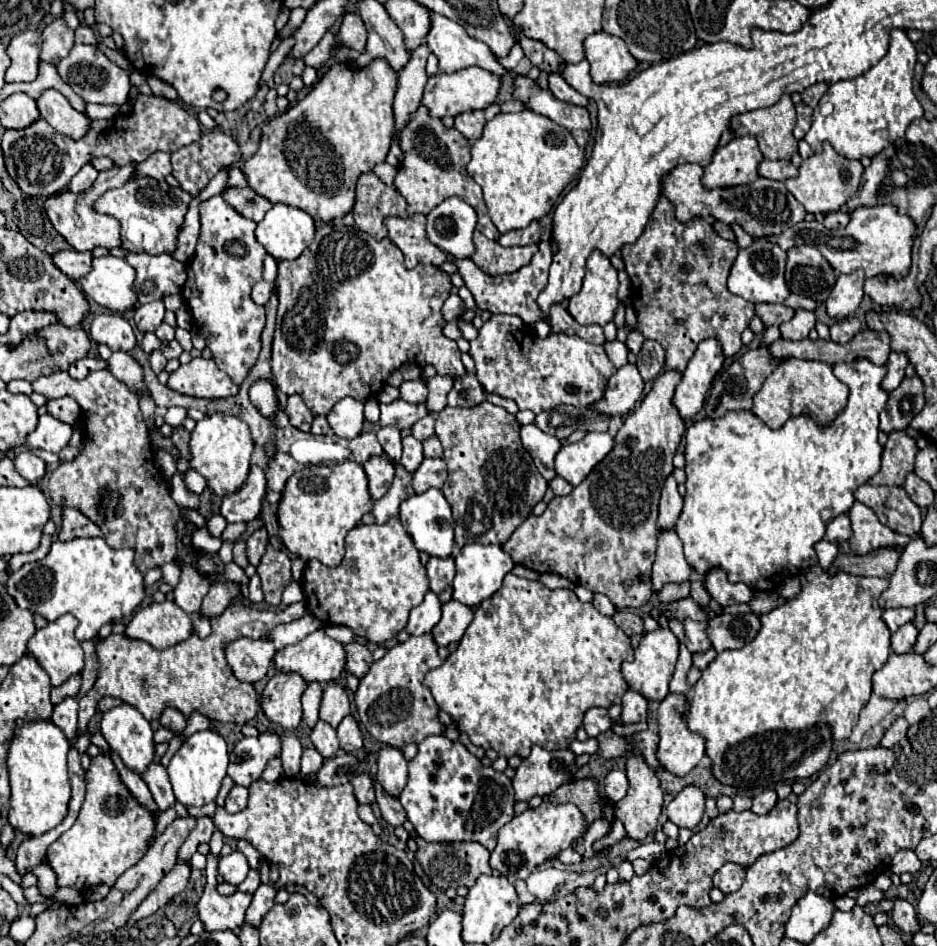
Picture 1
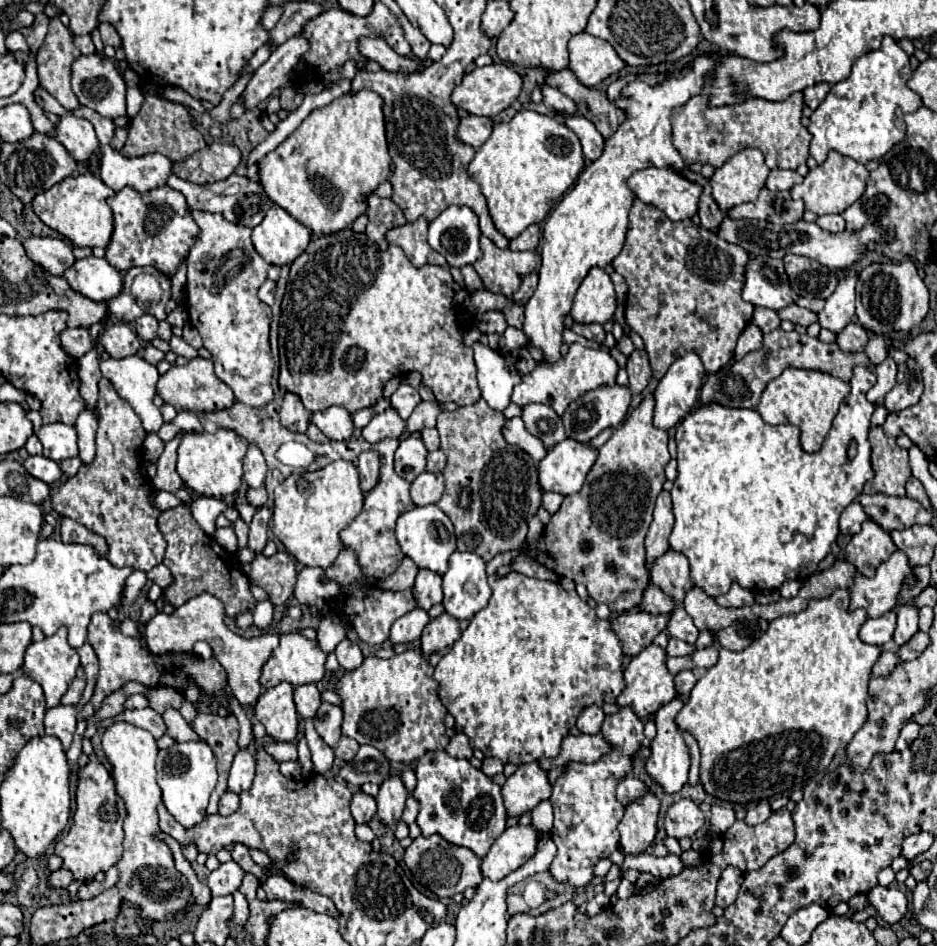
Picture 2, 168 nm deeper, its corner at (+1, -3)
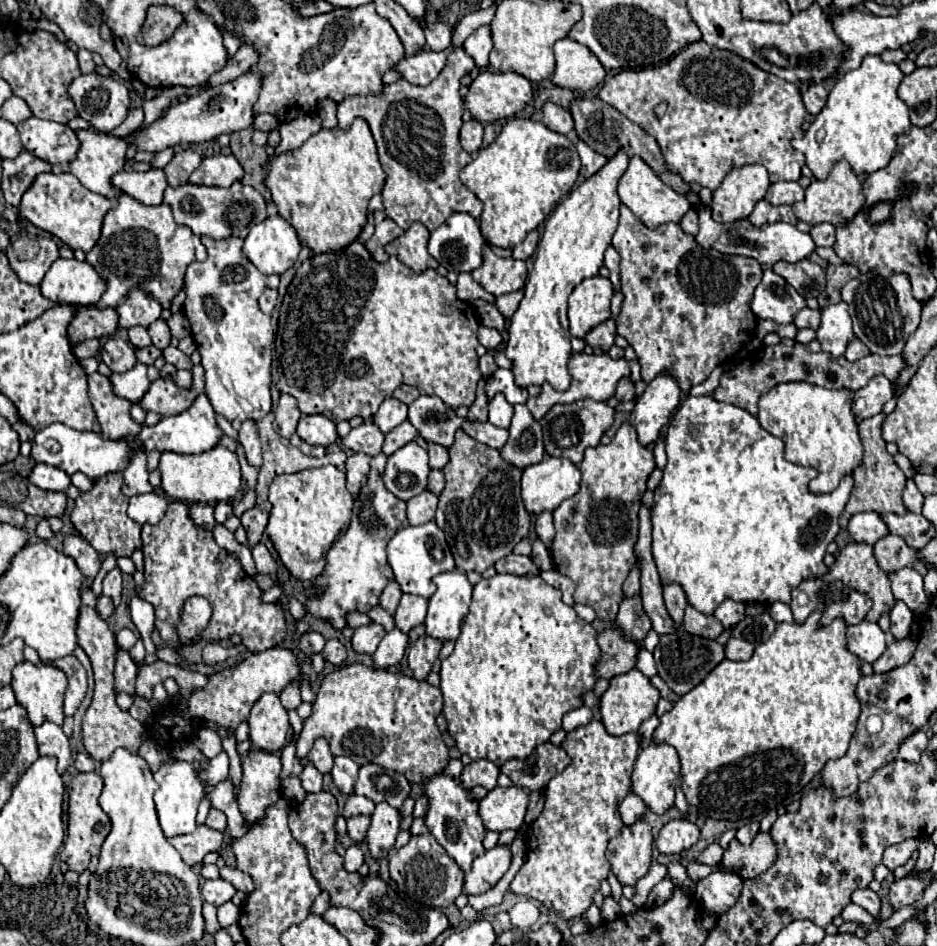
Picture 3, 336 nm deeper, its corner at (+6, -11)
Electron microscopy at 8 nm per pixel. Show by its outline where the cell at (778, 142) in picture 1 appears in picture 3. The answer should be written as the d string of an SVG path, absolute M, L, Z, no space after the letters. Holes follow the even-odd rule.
M703 40L689 44L673 60L659 68L637 72L623 70L615 74L603 84L599 98L611 104L615 110L619 110L631 122L645 128L647 134L651 134L659 142L667 168L677 172L689 184L699 182L701 186L715 190L731 168L745 164L763 164L769 172L771 182L799 180L801 168L805 166L805 156L791 146L793 138L803 136L801 124L807 116L797 84L791 84L765 70L759 70L757 66L735 56L733 52L713 48ZM659 102L669 104L663 118L657 118L653 114L653 108Z

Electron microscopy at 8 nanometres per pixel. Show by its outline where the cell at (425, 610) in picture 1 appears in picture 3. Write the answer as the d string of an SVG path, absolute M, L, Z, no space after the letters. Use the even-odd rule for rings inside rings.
M393 628L391 632L387 632L383 636L383 640L379 642L377 652L373 654L375 668L395 666L403 658L407 644L409 644L409 636L405 632L401 632L399 628Z

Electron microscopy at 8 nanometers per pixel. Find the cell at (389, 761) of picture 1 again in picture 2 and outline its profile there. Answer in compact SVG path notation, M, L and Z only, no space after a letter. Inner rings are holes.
M390 776L390 780L386 780L386 784L380 786L380 794L376 798L378 820L386 826L394 826L402 816L406 798L408 798L408 792L400 776Z

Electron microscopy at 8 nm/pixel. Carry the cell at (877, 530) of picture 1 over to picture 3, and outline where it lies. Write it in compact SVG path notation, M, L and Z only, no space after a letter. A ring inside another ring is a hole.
M851 542L851 544L847 544L839 552L839 556L837 556L835 564L829 568L829 572L825 576L821 576L821 580L827 580L827 582L841 580L849 588L867 592L869 598L873 600L873 608L867 614L867 620L869 622L877 622L879 616L881 616L881 612L889 612L893 608L893 604L895 604L895 598L893 598L893 592L891 592L891 586L889 586L889 576L887 576L887 572L883 572L879 568L877 558L873 556L873 546L871 544L865 544L865 542L861 542L861 544Z

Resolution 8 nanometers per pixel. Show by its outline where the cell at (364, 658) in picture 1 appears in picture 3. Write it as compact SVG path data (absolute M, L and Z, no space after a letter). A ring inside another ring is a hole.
M327 640L325 648L323 648L323 656L333 664L333 666L341 666L347 658L347 650L339 640Z

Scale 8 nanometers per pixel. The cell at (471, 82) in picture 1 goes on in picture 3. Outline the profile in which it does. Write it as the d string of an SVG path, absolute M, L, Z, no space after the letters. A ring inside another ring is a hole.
M481 70L479 76L469 86L469 92L465 96L465 108L471 112L475 120L495 122L495 120L503 120L503 118L509 118L521 112L525 104L531 100L531 96L533 96L533 88L525 76L515 74L515 72Z

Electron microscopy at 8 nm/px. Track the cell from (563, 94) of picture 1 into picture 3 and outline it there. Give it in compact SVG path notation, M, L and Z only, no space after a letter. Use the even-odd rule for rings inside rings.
M553 102L543 104L543 124L559 134L567 134L573 130L573 118L571 118L569 110L565 110Z

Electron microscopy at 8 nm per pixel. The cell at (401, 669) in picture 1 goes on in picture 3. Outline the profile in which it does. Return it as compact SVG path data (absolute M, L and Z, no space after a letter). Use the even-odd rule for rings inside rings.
M365 664L341 666L323 678L323 684L317 692L317 700L313 702L313 714L305 720L303 732L297 740L297 758L303 760L311 750L313 740L325 736L331 744L333 756L341 756L341 754L349 756L359 766L375 762L383 768L399 770L403 776L407 774L407 778L409 774L411 778L429 778L431 774L443 772L445 766L449 764L449 748L445 746L441 732L435 724L435 716L441 712L441 706L443 706L441 690L427 684L425 680L415 680L413 676L399 674L399 672L393 674L387 670L369 668Z

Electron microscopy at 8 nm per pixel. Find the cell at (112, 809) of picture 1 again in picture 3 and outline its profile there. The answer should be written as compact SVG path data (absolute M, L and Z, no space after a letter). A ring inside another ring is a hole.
M99 772L77 774L69 786L69 826L67 826L67 838L63 842L63 850L59 852L59 858L67 862L69 870L77 874L83 874L89 868L89 860L93 856L99 856L101 844L105 842L105 836L111 832L109 816L105 816L103 808L99 806L101 788L103 784Z

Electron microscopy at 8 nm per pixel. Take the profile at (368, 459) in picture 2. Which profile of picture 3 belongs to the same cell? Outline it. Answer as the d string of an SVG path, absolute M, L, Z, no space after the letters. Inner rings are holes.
M351 454L347 458L347 488L353 496L357 496L367 482L369 462L371 462L371 456L367 454Z

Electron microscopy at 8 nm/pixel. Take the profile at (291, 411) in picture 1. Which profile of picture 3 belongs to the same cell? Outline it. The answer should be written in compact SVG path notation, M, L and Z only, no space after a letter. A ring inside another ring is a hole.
M281 394L281 400L275 408L275 422L277 422L279 434L285 438L291 438L297 430L299 418L301 418L301 412L297 408L297 400L289 394Z

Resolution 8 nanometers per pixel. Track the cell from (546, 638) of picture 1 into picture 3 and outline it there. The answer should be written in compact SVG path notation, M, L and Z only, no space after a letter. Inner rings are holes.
M495 574L489 580L481 580L473 588L473 602L471 602L469 614L465 616L465 622L461 626L461 634L455 642L455 650L447 660L443 660L443 666L441 666L441 672L439 672L441 692L443 692L443 698L445 698L441 714L449 722L449 734L457 742L457 748L461 750L461 754L467 754L471 760L485 758L485 760L491 760L493 764L501 766L501 764L505 764L505 760L511 760L511 758L525 760L525 758L533 756L533 752L537 752L537 746L549 742L551 734L561 728L561 718L565 716L565 712L583 706L583 696L587 692L591 692L595 688L597 680L599 680L597 674L595 674L595 666L597 666L599 658L601 658L601 650L597 646L595 628L589 622L581 620L573 606L563 604L561 592L557 588L549 586L541 576L521 578L521 576L513 576L513 574Z

